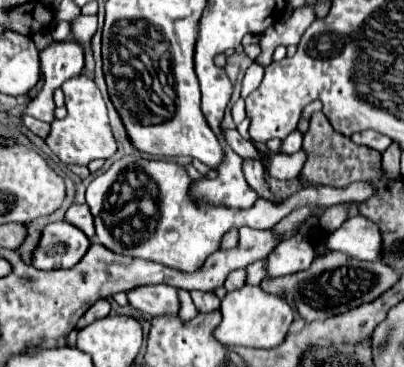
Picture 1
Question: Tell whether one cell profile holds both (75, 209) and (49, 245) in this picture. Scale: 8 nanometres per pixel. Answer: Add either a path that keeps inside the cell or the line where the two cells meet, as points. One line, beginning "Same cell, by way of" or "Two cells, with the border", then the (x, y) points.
Two cells, with the border (65, 219), (70, 224), (83, 230), (86, 236), (92, 240)

